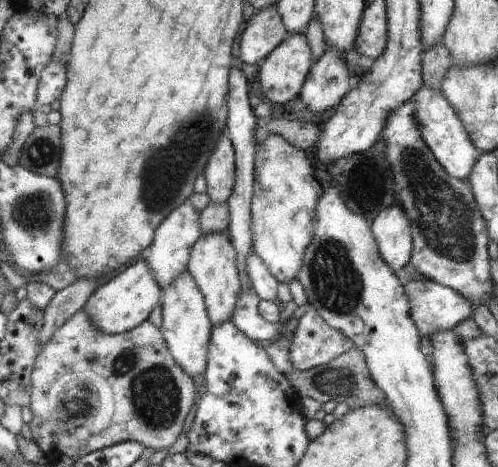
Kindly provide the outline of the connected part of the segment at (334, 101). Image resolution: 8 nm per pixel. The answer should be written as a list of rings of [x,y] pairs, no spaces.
[[[327,44],[322,58],[310,67],[300,96],[308,110],[314,114],[324,114],[340,104],[353,87],[351,83],[350,66],[346,66],[344,56]]]

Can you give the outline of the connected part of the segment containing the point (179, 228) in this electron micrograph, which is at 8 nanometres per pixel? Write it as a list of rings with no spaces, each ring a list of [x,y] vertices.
[[[187,200],[182,206],[179,206],[178,210],[174,210],[161,224],[161,228],[158,229],[154,244],[145,258],[150,262],[150,266],[154,268],[154,274],[157,275],[162,289],[166,286],[172,286],[188,269],[193,246],[197,244],[197,240],[202,234],[200,214],[201,211]]]

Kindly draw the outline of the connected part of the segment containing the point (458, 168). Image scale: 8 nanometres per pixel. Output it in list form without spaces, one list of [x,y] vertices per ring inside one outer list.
[[[422,84],[422,88],[414,96],[414,101],[418,134],[422,136],[422,142],[426,144],[426,148],[436,158],[436,162],[450,176],[462,180],[462,182],[465,182],[470,187],[468,178],[472,168],[474,168],[474,162],[478,162],[478,156],[482,153],[481,150],[477,149],[473,142],[470,142],[462,122],[458,120],[458,115],[454,112],[446,98],[444,98],[441,90]]]

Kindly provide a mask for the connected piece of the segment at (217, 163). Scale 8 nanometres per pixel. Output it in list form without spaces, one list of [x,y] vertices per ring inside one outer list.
[[[225,133],[214,150],[206,165],[204,177],[206,178],[206,194],[211,202],[227,204],[233,194],[233,186],[236,184],[236,151],[233,141]]]

